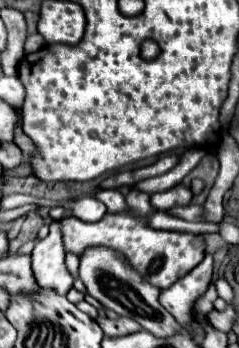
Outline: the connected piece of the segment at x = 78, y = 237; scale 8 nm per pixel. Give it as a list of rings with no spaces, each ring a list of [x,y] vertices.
[[[131,190],[125,196],[125,202],[127,202],[127,212],[105,214],[99,222],[83,222],[77,220],[75,216],[67,216],[59,220],[65,250],[81,254],[83,248],[87,246],[109,246],[113,250],[125,252],[129,264],[157,288],[169,288],[173,282],[177,282],[181,276],[185,276],[203,260],[205,242],[201,236],[176,230],[153,230],[147,224],[149,216],[155,212],[149,194]]]

